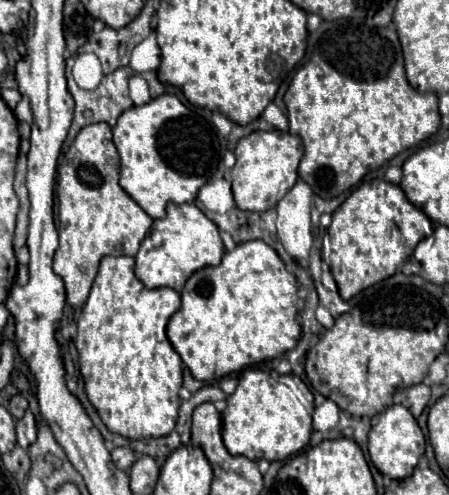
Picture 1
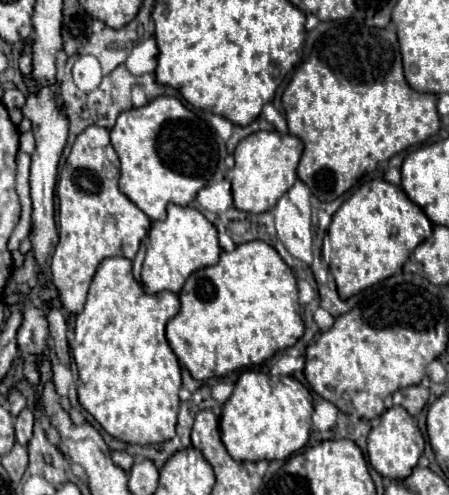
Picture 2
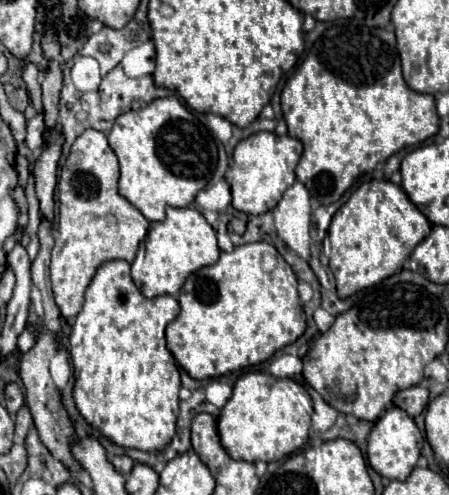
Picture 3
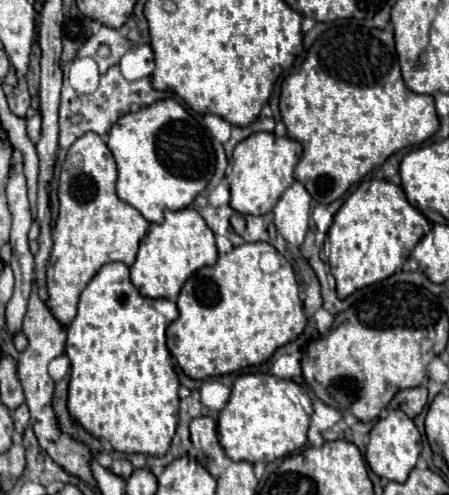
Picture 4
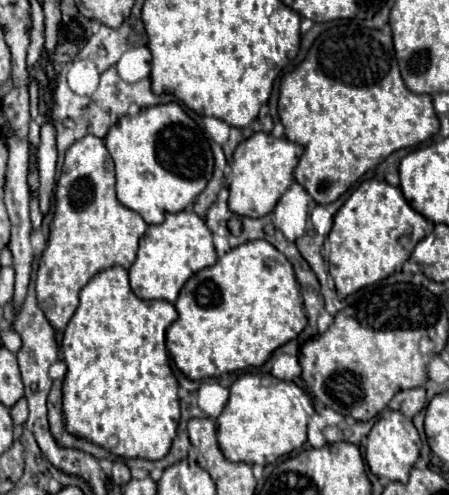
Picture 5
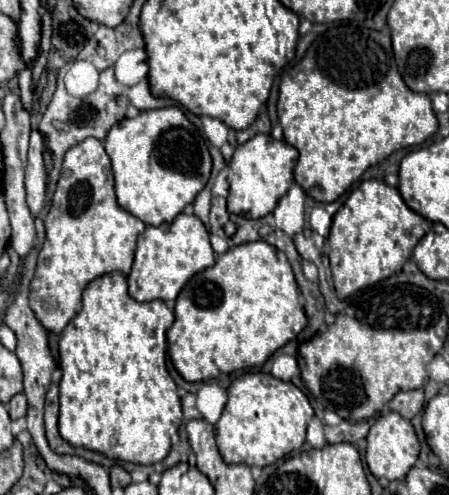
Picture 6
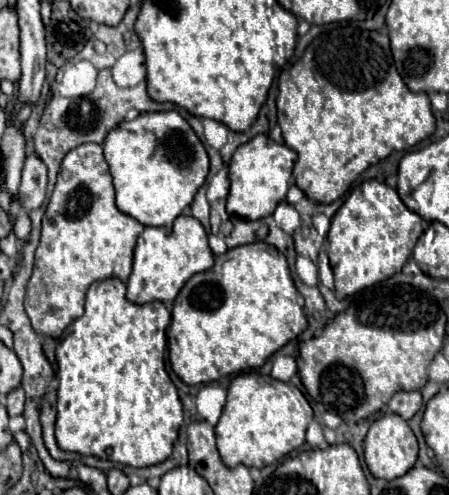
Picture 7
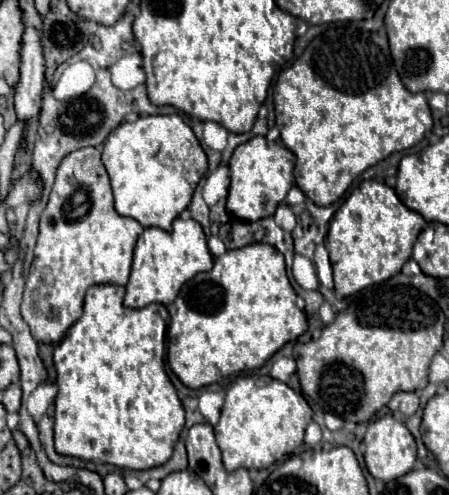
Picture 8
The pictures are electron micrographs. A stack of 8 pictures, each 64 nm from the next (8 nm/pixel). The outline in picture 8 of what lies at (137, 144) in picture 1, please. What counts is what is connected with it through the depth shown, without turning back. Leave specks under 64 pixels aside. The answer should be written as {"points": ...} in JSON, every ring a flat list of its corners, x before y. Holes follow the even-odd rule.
{"points":[[178,114,140,116,136,122,122,122,108,134,108,140,102,144,102,162,112,182,116,212,138,220,144,228,156,226,162,230,170,230,174,218,178,218,182,210,188,208,198,182,208,170,208,158,198,138]]}

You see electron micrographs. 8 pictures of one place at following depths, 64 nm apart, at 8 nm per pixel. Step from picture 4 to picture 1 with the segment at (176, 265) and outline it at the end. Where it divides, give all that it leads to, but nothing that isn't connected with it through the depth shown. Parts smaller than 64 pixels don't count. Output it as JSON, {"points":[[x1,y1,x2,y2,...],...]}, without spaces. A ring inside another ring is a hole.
{"points":[[168,204,168,214,154,220,150,234,140,244,136,254,136,276,146,288,170,286,180,292,186,280,206,266,220,264,224,254,224,244,218,226,206,218,206,214,196,204]]}

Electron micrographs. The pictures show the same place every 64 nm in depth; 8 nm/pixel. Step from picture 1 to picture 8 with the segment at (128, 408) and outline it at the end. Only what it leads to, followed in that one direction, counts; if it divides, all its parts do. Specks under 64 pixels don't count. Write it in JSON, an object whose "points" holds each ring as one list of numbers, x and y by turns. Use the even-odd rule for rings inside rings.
{"points":[[98,284,88,288,82,318,68,328,54,348,54,366,58,372,54,440,58,454,114,464,118,468,148,470,170,460,172,448,184,428,184,408,164,372,166,306,148,304,144,308,128,308,122,300,124,286]]}

